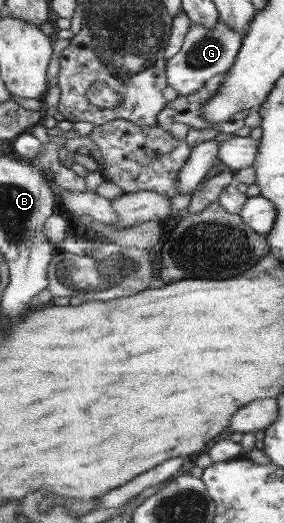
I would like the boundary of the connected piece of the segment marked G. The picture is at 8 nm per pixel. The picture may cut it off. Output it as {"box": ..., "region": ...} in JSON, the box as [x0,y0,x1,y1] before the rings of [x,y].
{"box":[167,19,244,95],"region":[[[222,19],[210,31],[204,25],[193,23],[183,42],[181,51],[168,61],[167,75],[169,86],[179,95],[189,95],[199,91],[211,78],[217,74],[227,74],[243,47],[244,35],[229,27]]]}

